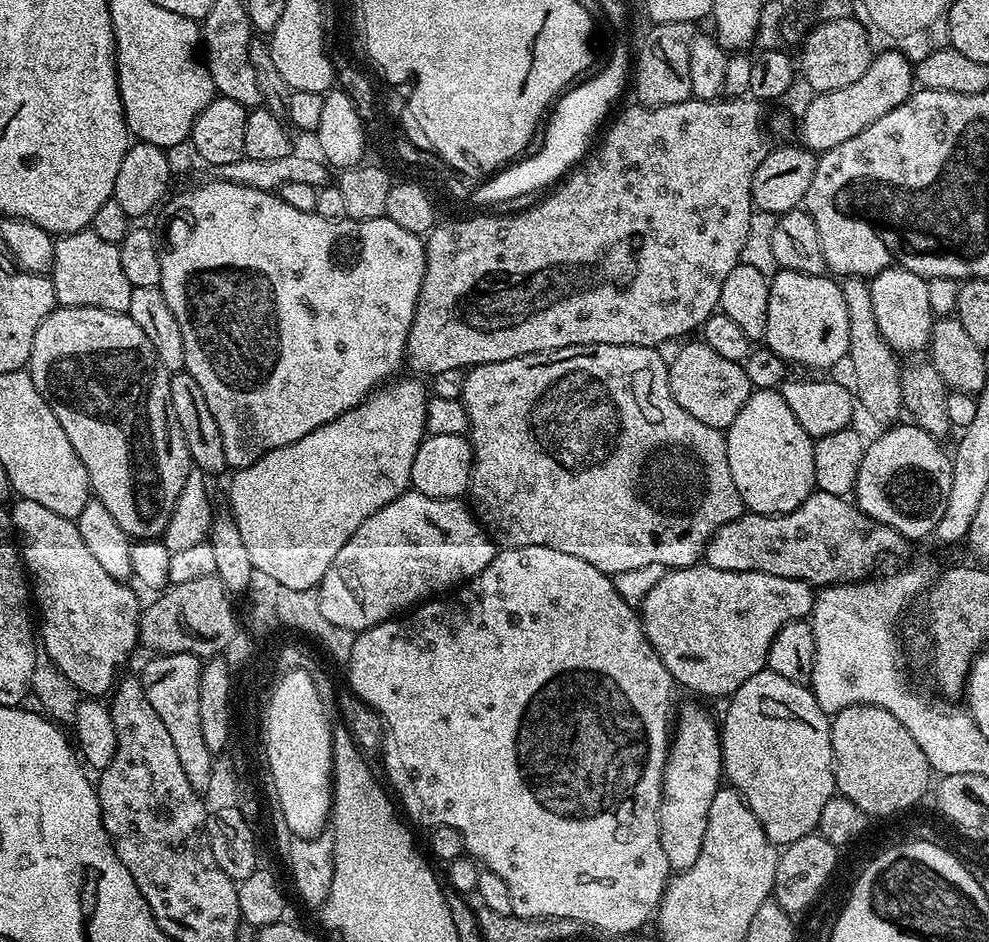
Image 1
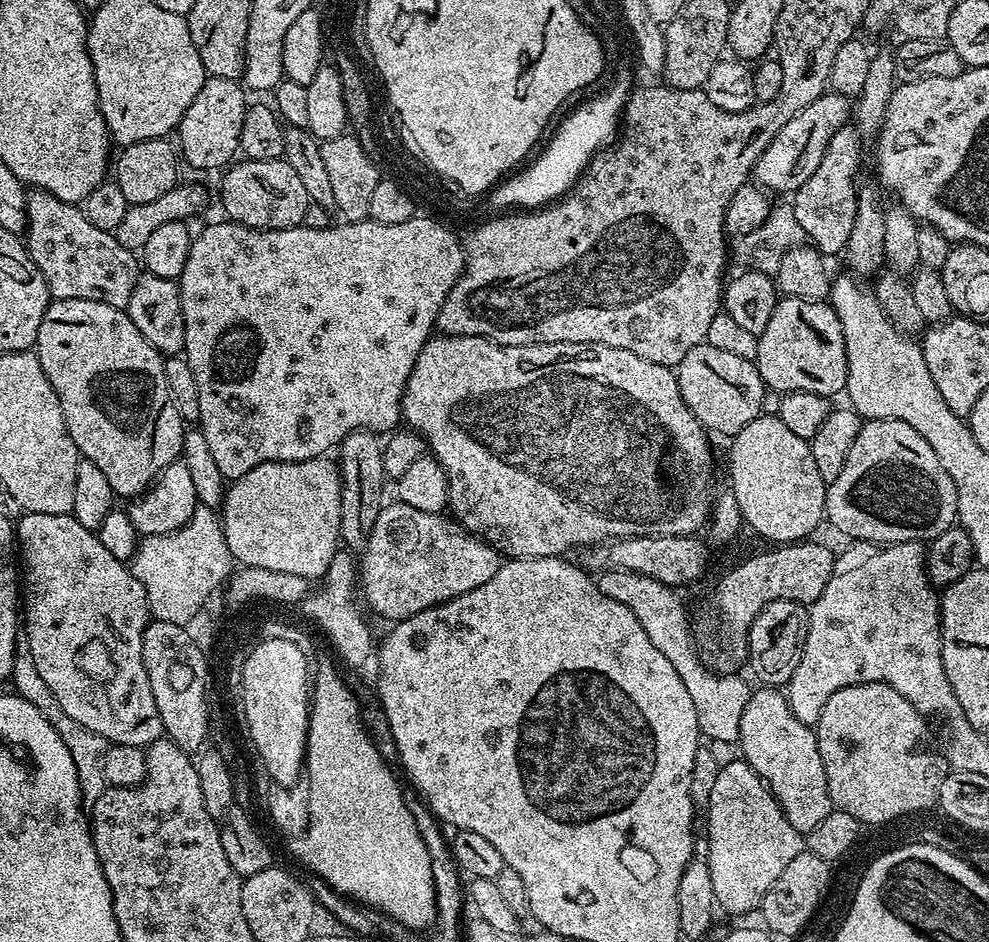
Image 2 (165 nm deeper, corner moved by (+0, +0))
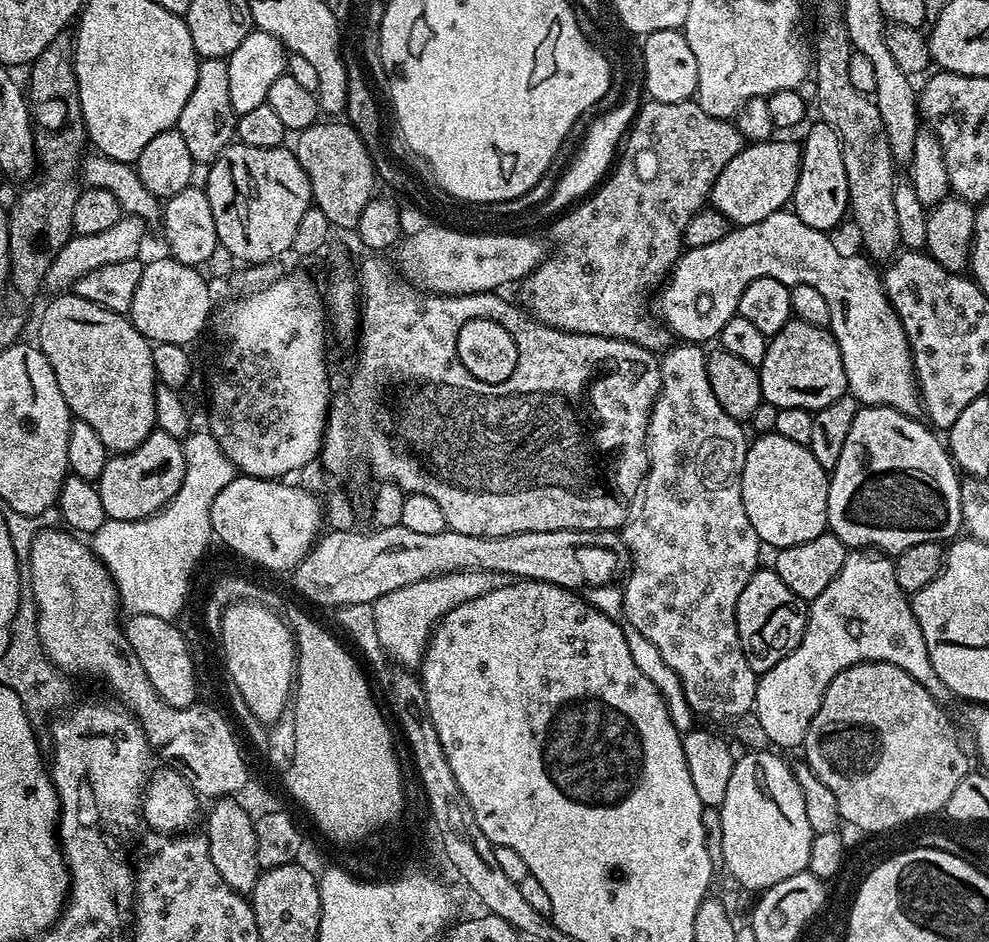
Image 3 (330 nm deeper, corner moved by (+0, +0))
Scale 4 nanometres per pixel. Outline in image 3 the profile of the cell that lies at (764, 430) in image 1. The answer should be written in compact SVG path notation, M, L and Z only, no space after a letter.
M775 431L757 435L748 445L740 477L742 506L746 506L746 518L750 518L750 526L754 526L761 545L769 544L772 550L789 548L829 531L830 476L818 466L818 458L814 458L807 444L790 442L790 438L782 438Z

